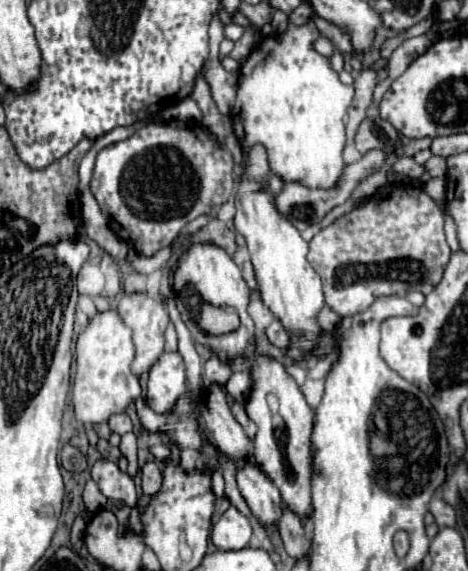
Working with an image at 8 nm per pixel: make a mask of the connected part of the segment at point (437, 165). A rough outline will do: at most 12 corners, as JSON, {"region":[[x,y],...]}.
{"region":[[432,157],[424,163],[424,169],[432,177],[446,175],[446,159]]}

